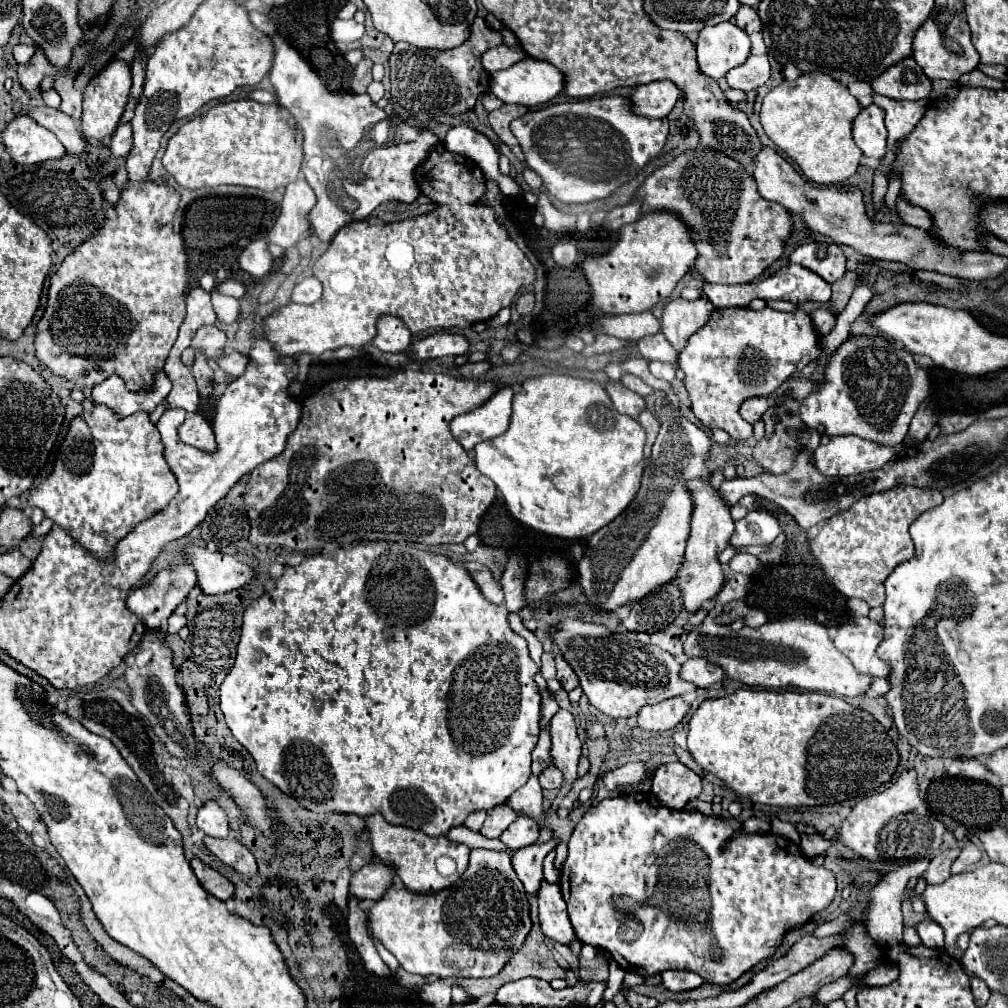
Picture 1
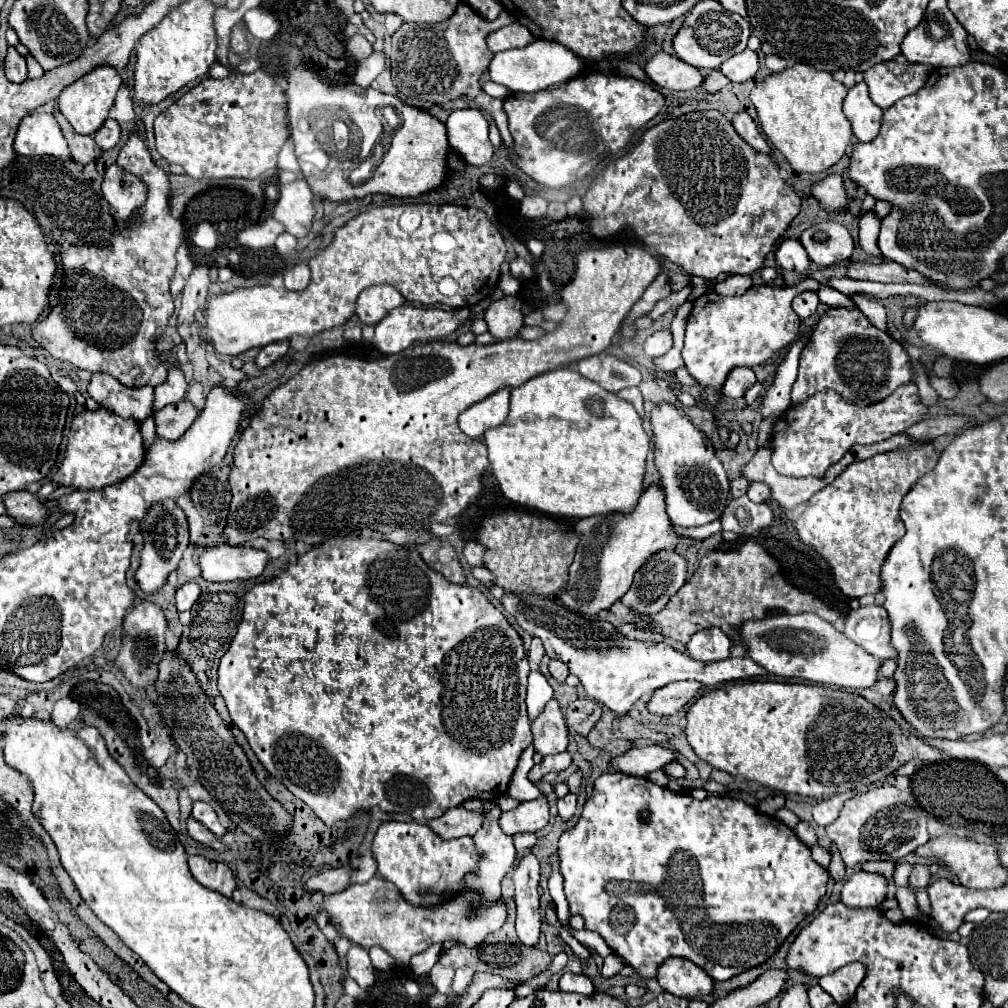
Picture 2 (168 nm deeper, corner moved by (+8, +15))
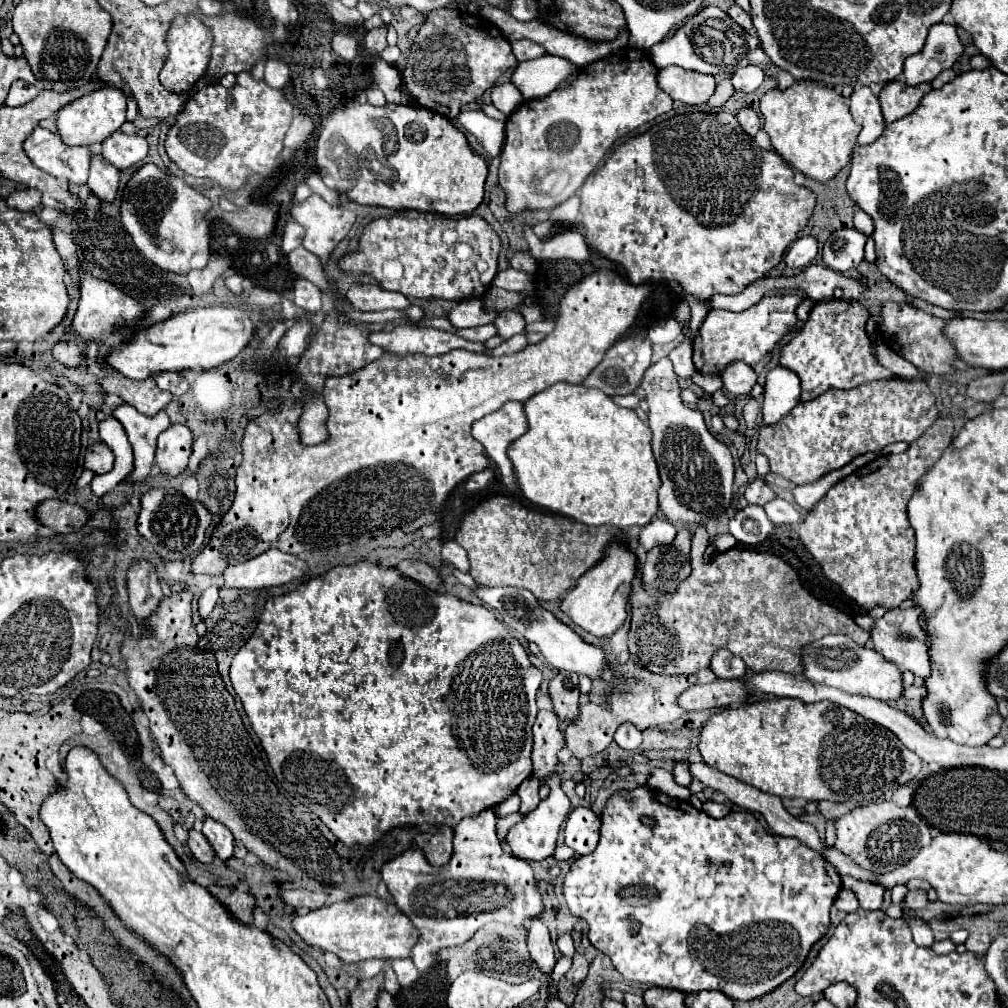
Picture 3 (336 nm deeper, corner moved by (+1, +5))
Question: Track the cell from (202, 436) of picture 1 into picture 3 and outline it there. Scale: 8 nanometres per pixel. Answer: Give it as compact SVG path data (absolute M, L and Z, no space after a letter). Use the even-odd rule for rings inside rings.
M173 424L159 436L155 464L167 478L175 478L187 468L187 460L191 456L191 442L193 434L183 424Z

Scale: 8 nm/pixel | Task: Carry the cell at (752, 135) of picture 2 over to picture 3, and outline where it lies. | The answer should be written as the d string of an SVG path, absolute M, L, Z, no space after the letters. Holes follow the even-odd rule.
M745 106L745 108L741 108L741 110L737 112L737 120L739 120L739 124L743 126L743 130L745 130L749 136L755 136L757 130L761 128L761 122L759 122L757 112L755 112L753 108L749 108L749 106Z

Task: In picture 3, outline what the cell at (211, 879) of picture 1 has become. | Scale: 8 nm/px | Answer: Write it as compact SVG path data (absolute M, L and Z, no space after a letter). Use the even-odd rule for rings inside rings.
M221 886L221 888L215 888L213 896L229 910L229 914L239 920L241 924L251 924L253 922L253 908L255 908L255 902L253 902L253 896L249 892L241 892L237 888L227 888L227 886Z

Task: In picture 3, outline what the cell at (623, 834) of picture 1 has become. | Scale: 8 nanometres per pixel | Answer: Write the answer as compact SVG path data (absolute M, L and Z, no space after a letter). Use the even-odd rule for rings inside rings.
M647 786L637 790L621 790L609 798L601 814L601 840L597 844L597 850L577 858L571 864L569 874L565 876L565 900L571 914L589 924L589 942L611 958L613 966L621 972L625 980L661 986L661 988L673 988L685 994L701 992L701 990L719 990L731 1000L761 998L763 994L769 994L771 990L781 986L787 978L791 978L803 966L811 946L829 932L829 926L831 926L829 910L833 900L839 894L839 888L841 888L841 876L819 852L811 850L809 846L803 846L803 842L799 842L797 838L767 834L765 828L749 812L729 812L725 818L715 820L703 810L693 808L687 800L669 798ZM643 816L651 818L653 824L651 826L643 824L641 822Z

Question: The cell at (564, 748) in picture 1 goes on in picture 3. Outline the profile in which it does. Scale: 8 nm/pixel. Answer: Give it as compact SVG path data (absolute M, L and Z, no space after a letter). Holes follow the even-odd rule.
M541 710L533 726L533 774L543 778L557 768L557 752L565 746L565 736L559 730L555 712Z

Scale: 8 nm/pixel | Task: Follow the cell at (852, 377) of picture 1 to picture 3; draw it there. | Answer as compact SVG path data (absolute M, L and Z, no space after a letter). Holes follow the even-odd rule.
M825 298L823 302L813 304L805 326L779 352L779 364L793 370L801 380L803 402L809 402L831 388L851 390L863 382L885 380L893 376L871 354L871 340L865 332L867 318L869 312L861 302Z

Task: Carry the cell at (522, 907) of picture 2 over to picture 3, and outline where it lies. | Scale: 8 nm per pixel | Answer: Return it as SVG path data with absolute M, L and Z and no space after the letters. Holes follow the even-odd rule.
M533 918L527 924L529 928L529 936L527 936L527 946L531 952L531 958L537 962L539 970L547 976L547 992L549 996L557 994L557 982L551 978L553 966L555 966L555 952L553 952L553 944L549 938L549 930L543 924L541 918Z

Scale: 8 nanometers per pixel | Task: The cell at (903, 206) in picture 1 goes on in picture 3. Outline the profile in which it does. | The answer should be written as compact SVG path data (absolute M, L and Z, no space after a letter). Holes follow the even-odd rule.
M855 210L855 214L853 214L853 226L859 232L863 232L865 236L871 236L871 232L873 232L873 220L867 218L867 214L863 210Z

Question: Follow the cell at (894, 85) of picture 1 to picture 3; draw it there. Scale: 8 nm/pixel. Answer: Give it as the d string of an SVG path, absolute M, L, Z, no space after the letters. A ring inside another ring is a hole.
M901 80L889 82L883 86L879 100L881 100L881 110L885 116L885 124L891 124L907 114L911 114L921 98L931 90L931 84L919 84L919 86L909 86Z

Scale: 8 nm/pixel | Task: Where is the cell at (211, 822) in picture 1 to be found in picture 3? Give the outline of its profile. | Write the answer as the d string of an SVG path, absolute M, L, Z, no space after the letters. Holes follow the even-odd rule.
M205 818L205 824L203 824L201 832L209 840L217 858L227 862L233 856L233 834L223 824L215 822L213 818Z

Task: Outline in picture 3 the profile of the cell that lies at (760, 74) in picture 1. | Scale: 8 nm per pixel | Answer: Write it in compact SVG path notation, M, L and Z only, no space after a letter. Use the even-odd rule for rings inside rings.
M751 64L745 68L737 68L731 76L731 82L737 92L755 92L763 82L763 70Z

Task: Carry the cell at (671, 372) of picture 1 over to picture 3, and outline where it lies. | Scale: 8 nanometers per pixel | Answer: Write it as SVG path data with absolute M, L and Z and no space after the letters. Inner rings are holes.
M661 358L649 366L639 388L649 404L651 446L663 480L659 488L659 508L675 526L707 524L731 504L733 456L729 448L707 430L703 414L683 404L679 378L669 358Z

